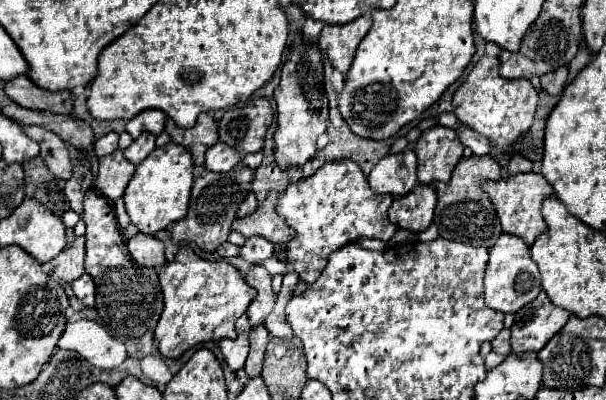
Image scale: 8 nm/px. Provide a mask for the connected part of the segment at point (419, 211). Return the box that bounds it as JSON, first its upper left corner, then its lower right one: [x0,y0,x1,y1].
[398,185,436,233]

